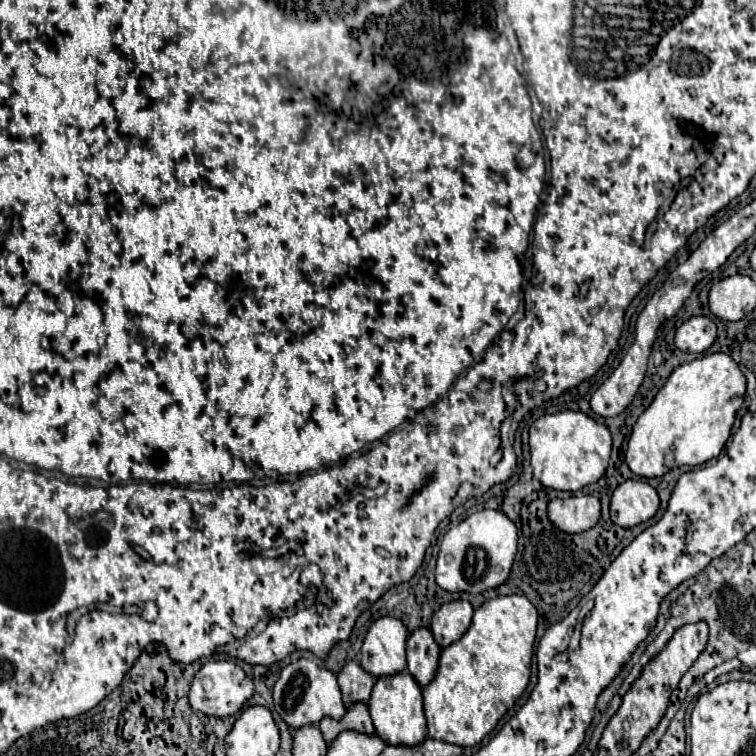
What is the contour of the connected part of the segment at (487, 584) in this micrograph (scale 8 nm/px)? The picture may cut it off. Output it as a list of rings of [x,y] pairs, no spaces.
[[[481,510],[471,514],[467,520],[463,520],[457,528],[451,528],[439,548],[437,556],[437,568],[435,568],[435,582],[445,592],[467,592],[467,594],[481,594],[485,590],[497,588],[503,582],[507,582],[513,566],[513,558],[517,552],[517,528],[515,524],[499,510]]]

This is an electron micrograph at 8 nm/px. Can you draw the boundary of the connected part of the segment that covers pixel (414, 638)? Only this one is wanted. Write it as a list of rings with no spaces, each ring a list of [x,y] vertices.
[[[417,628],[407,640],[407,670],[419,686],[427,686],[437,672],[441,648],[427,628]]]

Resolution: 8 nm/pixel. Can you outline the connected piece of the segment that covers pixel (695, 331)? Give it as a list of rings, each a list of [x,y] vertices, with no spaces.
[[[693,316],[675,332],[675,346],[683,352],[705,352],[717,338],[717,326],[707,316]]]

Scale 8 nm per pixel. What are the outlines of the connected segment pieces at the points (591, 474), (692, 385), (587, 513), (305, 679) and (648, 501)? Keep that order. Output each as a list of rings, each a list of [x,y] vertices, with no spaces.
[[[567,410],[557,414],[545,414],[533,422],[529,436],[533,476],[545,488],[577,492],[583,486],[597,482],[609,466],[612,436],[607,426],[597,424],[583,412]]]
[[[721,352],[677,366],[633,426],[625,452],[629,470],[643,478],[657,478],[671,468],[667,456],[673,466],[699,466],[717,458],[731,434],[737,410],[743,406],[745,384],[737,362]]]
[[[595,496],[555,498],[549,504],[549,518],[553,524],[569,534],[593,528],[601,518],[601,502]]]
[[[299,658],[297,662],[291,662],[281,670],[281,676],[273,688],[273,706],[291,730],[299,730],[307,724],[319,724],[323,718],[341,720],[345,714],[335,674],[325,668],[319,668],[315,662],[307,658]]]
[[[627,480],[611,496],[611,520],[621,528],[631,528],[653,518],[659,504],[659,494],[653,486],[643,480]]]

